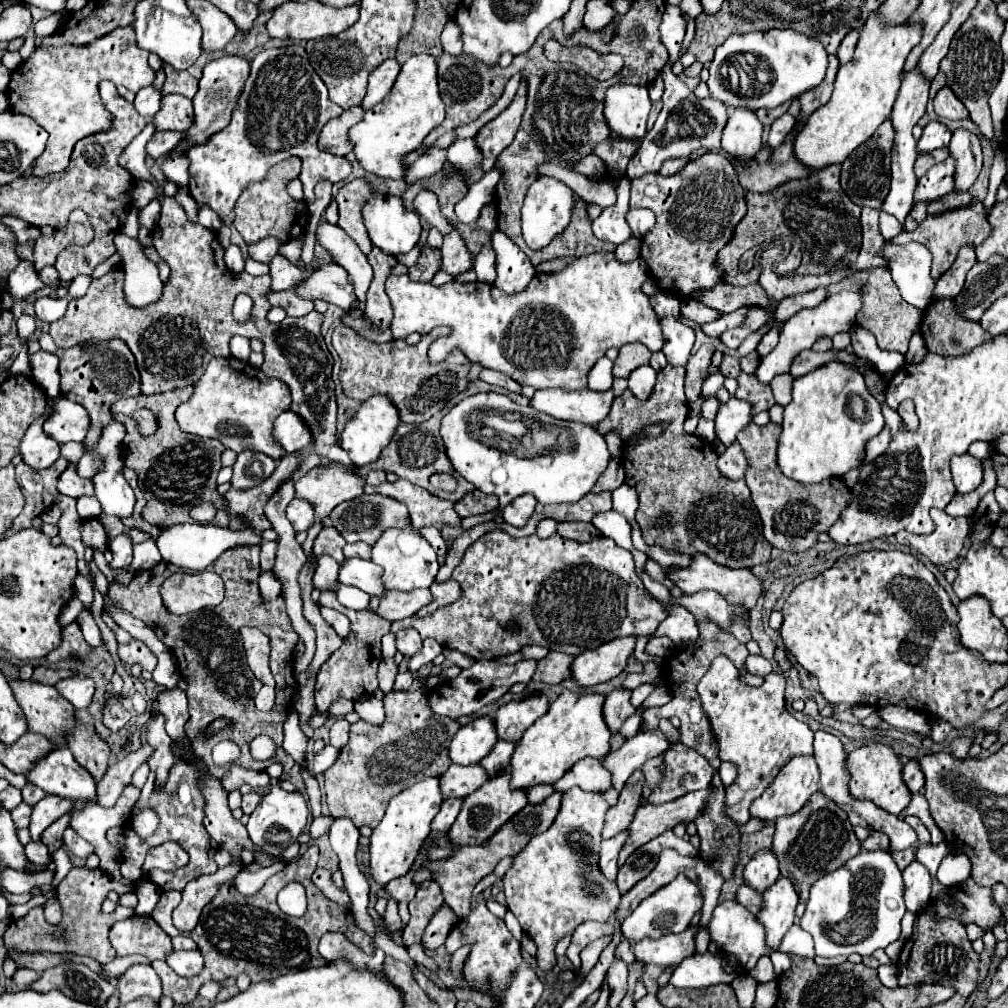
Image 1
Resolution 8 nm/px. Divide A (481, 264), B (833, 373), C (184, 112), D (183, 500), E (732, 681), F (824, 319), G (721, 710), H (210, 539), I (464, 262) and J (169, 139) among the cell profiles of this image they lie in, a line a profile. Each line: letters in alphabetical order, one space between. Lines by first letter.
A
B
C
D
E G
F
H
I
J

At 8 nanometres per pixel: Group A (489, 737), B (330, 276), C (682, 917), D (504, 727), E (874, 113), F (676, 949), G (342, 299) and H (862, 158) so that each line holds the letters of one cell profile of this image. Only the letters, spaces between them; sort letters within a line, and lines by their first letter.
A
B G
C
D
E
F
H

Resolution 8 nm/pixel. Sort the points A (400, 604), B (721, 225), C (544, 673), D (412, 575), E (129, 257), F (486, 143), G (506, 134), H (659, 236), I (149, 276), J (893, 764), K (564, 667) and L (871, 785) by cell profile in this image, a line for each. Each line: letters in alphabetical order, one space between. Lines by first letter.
A
B H
C K
D
E I
F G
J L

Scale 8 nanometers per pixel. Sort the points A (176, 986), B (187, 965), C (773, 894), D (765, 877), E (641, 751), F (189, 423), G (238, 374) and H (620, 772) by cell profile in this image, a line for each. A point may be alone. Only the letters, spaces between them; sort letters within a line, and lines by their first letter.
A
B
C
D
E H
F G

